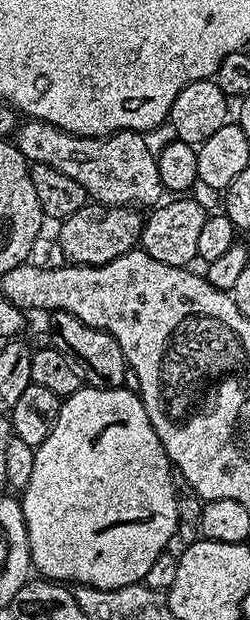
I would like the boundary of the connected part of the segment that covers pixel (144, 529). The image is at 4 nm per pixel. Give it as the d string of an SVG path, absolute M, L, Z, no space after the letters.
M83 385L76 393L62 399L60 417L56 417L56 425L52 425L52 433L36 448L36 466L32 468L32 478L25 491L21 492L20 502L24 521L28 529L28 545L33 570L39 576L63 585L81 585L96 589L120 589L124 585L143 582L152 569L156 557L160 557L169 547L170 538L178 531L178 491L174 488L175 472L172 470L170 458L166 456L160 437L156 437L156 429L152 429L152 421L148 421L148 413L144 409L141 398L125 387L91 387Z

